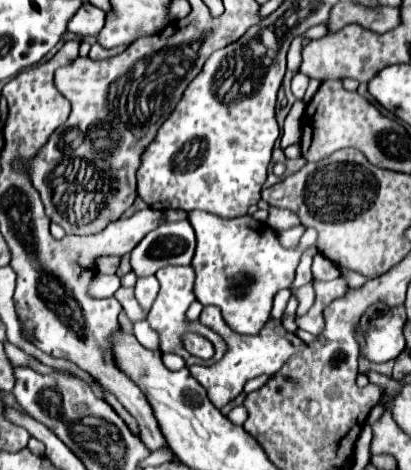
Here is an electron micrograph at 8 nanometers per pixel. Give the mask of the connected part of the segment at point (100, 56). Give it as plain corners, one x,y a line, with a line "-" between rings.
92,44
92,48
90,48
90,60
106,60
108,56
120,54
120,52
124,52
124,50
126,50
124,46
120,46
120,48
110,48
110,50
106,50
106,48
102,48
100,44

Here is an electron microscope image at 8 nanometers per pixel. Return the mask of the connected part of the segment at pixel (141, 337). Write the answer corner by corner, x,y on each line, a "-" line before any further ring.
146,320
142,322
134,322
134,336
138,338
138,342
144,346
144,348
150,348
150,350
158,350
158,334
148,326

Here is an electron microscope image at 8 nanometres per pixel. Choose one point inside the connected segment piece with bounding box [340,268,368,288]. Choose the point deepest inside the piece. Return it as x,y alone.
355,280

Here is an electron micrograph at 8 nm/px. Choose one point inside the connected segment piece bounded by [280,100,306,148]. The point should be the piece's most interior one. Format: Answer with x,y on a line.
291,133

